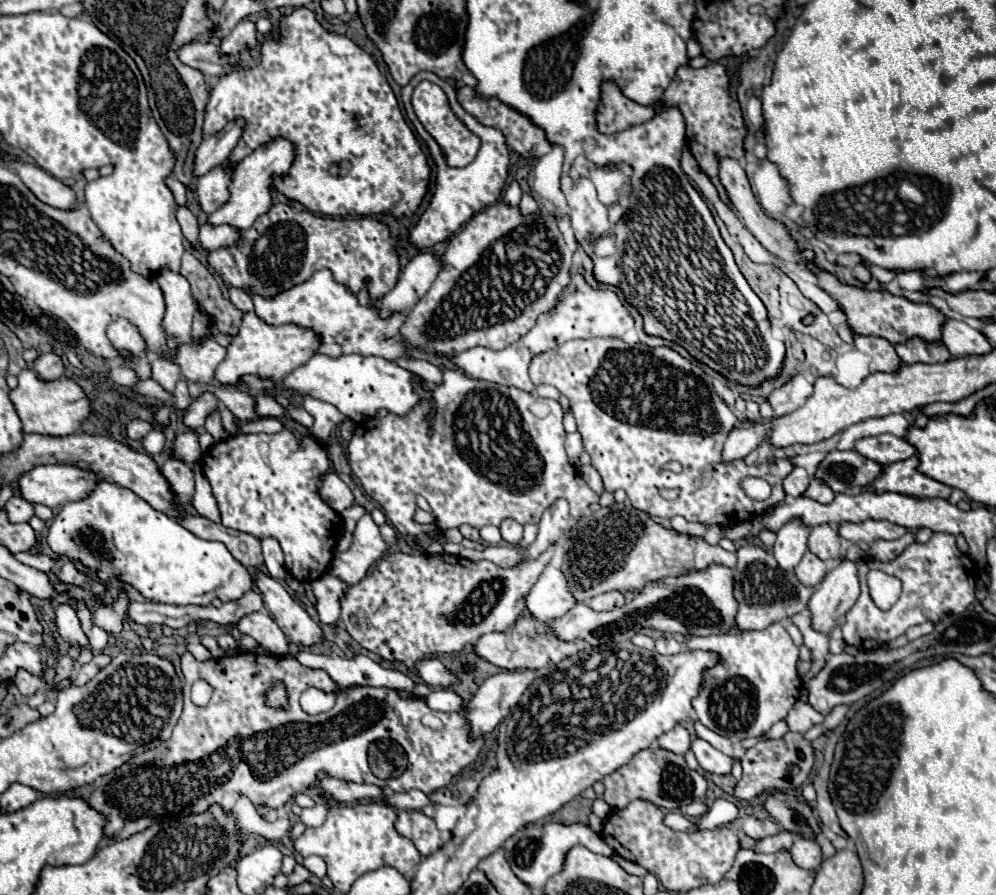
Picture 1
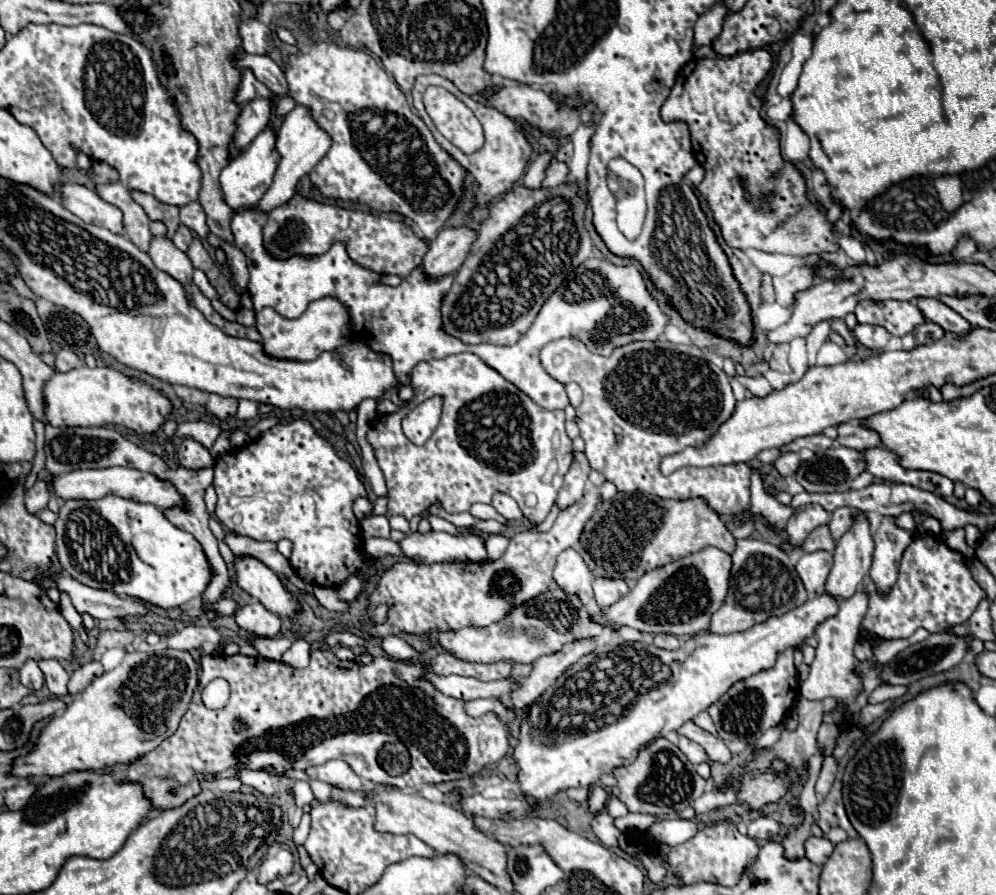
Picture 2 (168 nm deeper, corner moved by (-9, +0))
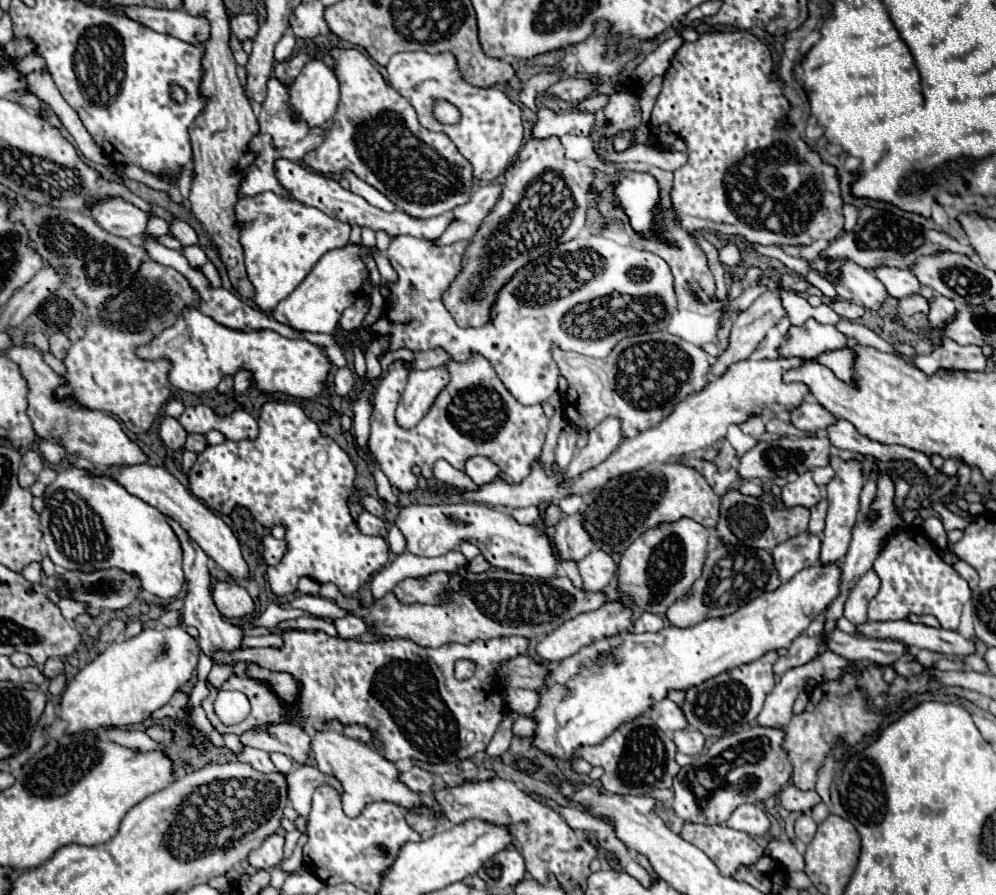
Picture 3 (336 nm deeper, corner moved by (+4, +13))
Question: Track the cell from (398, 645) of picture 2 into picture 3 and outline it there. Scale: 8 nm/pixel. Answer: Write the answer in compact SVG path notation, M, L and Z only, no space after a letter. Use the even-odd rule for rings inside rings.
M347 615L347 617L343 617L343 619L335 619L333 621L335 623L335 627L337 627L337 631L339 631L339 637L341 639L357 639L357 637L361 637L363 633L367 633L369 629L367 629L367 623L361 619L361 617L357 617L357 615Z

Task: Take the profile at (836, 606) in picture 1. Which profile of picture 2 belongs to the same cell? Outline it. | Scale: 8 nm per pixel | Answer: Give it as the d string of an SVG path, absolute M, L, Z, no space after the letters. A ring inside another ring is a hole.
M854 512L852 528L836 542L834 566L826 580L826 592L834 598L850 598L864 582L872 564L874 542L866 512Z

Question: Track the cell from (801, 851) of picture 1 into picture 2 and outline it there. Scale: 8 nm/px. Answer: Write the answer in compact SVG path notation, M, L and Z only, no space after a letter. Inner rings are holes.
M810 836L804 846L806 846L806 858L808 858L810 862L818 864L818 866L822 866L822 864L830 858L830 852L834 850L832 842L830 842L828 838L824 838L824 836L822 836L822 838Z

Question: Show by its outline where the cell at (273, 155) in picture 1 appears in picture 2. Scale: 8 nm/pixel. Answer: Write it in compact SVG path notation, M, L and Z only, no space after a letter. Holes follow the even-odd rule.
M296 106L288 116L286 120L282 122L280 130L278 130L278 140L276 140L276 150L280 154L280 164L278 164L278 170L276 170L276 176L274 176L274 182L272 186L268 188L268 192L264 194L264 198L258 202L258 210L264 210L264 212L270 212L272 208L288 202L294 192L296 192L296 184L298 180L308 174L318 162L320 158L328 152L332 140L330 140L330 134L324 130L324 128L318 128L318 124L314 122L314 118L310 116L310 108L306 106Z

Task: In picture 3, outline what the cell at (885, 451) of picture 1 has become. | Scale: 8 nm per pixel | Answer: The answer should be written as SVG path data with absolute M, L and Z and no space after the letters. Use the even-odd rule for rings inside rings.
M805 401L797 411L791 411L791 423L797 429L805 429L811 433L825 431L829 425L833 425L837 417L829 413L825 407L821 407L817 401Z

